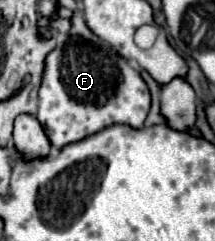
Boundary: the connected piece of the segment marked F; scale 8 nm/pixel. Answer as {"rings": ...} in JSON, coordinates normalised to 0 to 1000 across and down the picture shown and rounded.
{"rings":[[[330,149],[293,191],[265,191],[209,257],[172,498],[256,622],[284,622],[330,589],[367,589],[526,515],[665,531],[693,465],[693,365],[591,249],[479,174],[423,174],[423,207],[405,224],[386,207],[395,174],[367,149]]]}

